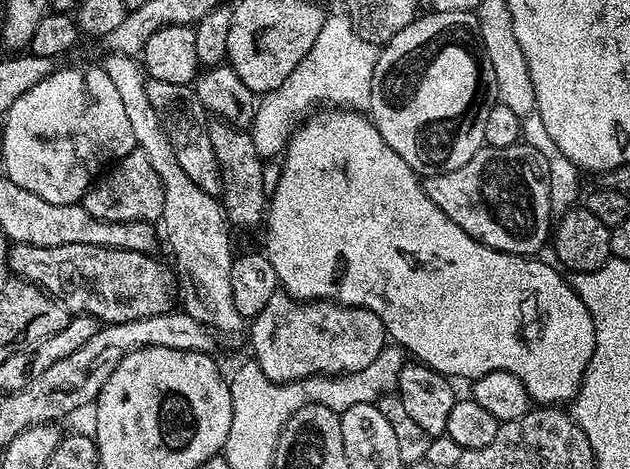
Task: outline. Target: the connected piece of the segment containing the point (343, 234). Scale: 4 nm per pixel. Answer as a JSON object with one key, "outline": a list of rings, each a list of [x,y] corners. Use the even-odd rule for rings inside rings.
{"outline":[[[328,108],[326,110],[328,111],[326,111],[325,114],[316,114],[312,119],[309,117],[307,121],[296,128],[292,137],[287,139],[286,144],[288,144],[288,151],[284,154],[284,171],[281,172],[280,179],[276,182],[276,191],[274,191],[273,194],[271,191],[270,194],[270,205],[266,210],[266,227],[268,226],[268,247],[266,247],[266,253],[270,260],[270,264],[274,264],[277,283],[297,300],[335,300],[342,303],[343,306],[364,306],[367,310],[372,310],[378,316],[378,320],[382,320],[387,337],[391,339],[395,345],[411,355],[415,361],[423,362],[424,365],[437,370],[439,374],[445,376],[457,374],[458,376],[466,376],[469,380],[475,380],[479,378],[480,375],[490,372],[491,370],[505,370],[514,376],[518,376],[524,381],[524,387],[528,389],[528,397],[533,403],[571,403],[578,392],[580,381],[585,377],[584,369],[590,364],[590,356],[594,352],[594,344],[596,343],[596,329],[592,323],[590,312],[586,308],[586,304],[584,304],[580,297],[576,295],[576,290],[572,287],[571,281],[569,281],[555,265],[552,265],[552,267],[547,266],[544,262],[539,262],[541,260],[539,257],[525,256],[523,254],[507,254],[501,250],[495,250],[489,246],[484,246],[478,240],[471,238],[466,232],[462,232],[462,228],[458,228],[458,224],[454,224],[454,220],[450,220],[450,216],[446,216],[446,212],[442,212],[442,208],[438,208],[438,204],[434,204],[434,200],[430,200],[430,196],[424,190],[423,181],[421,181],[416,173],[406,164],[406,160],[402,160],[402,156],[398,156],[398,152],[394,152],[394,148],[390,148],[390,144],[386,144],[386,140],[382,140],[378,128],[371,120],[365,117],[363,113],[357,112],[352,108]]]}

